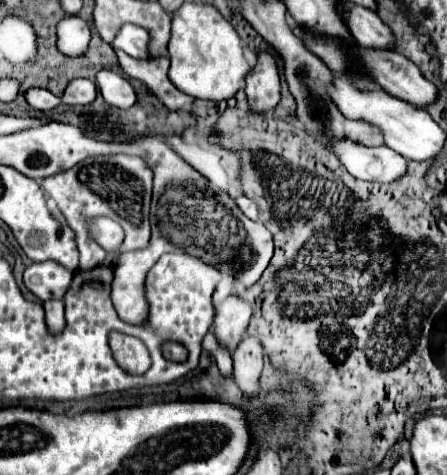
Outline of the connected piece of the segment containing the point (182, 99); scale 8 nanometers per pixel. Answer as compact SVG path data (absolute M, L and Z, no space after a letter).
M116 49L116 55L118 55L118 61L120 61L124 75L130 79L142 81L148 87L148 91L154 97L158 97L170 111L180 111L180 109L186 109L194 103L194 97L178 91L174 87L174 83L170 83L168 59L142 61L142 59L134 59L118 49Z

